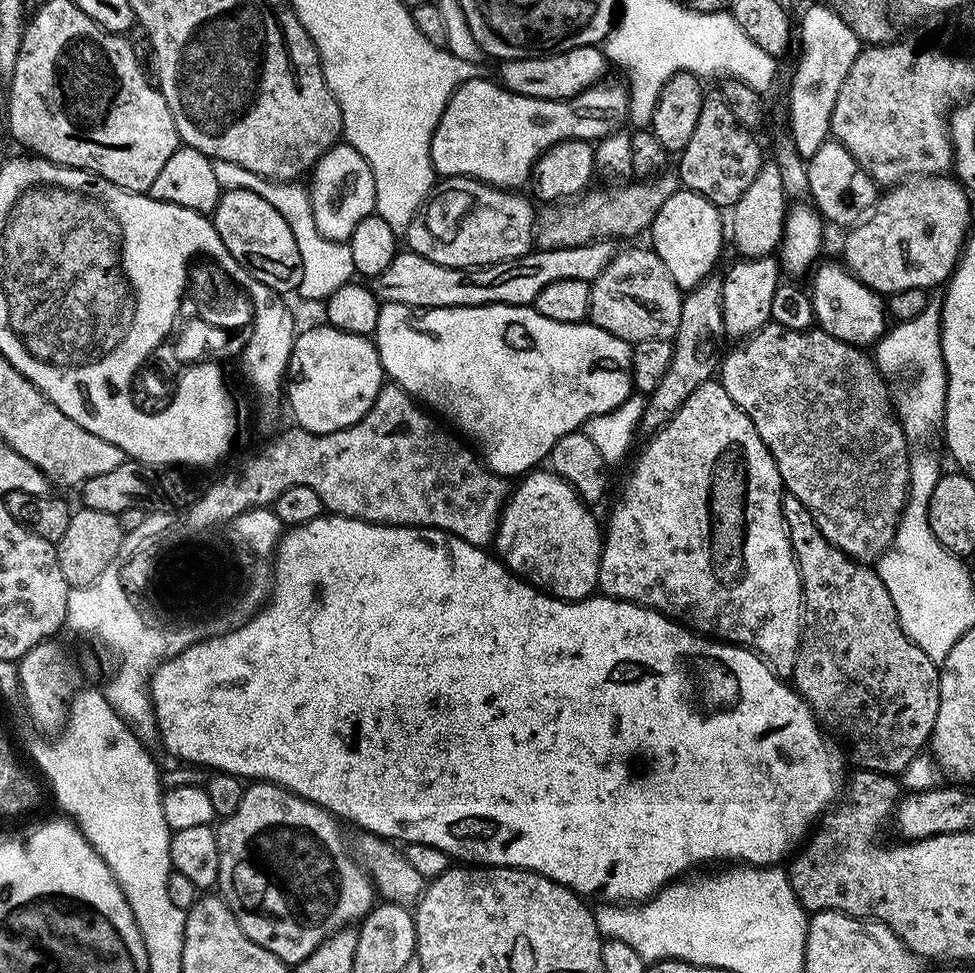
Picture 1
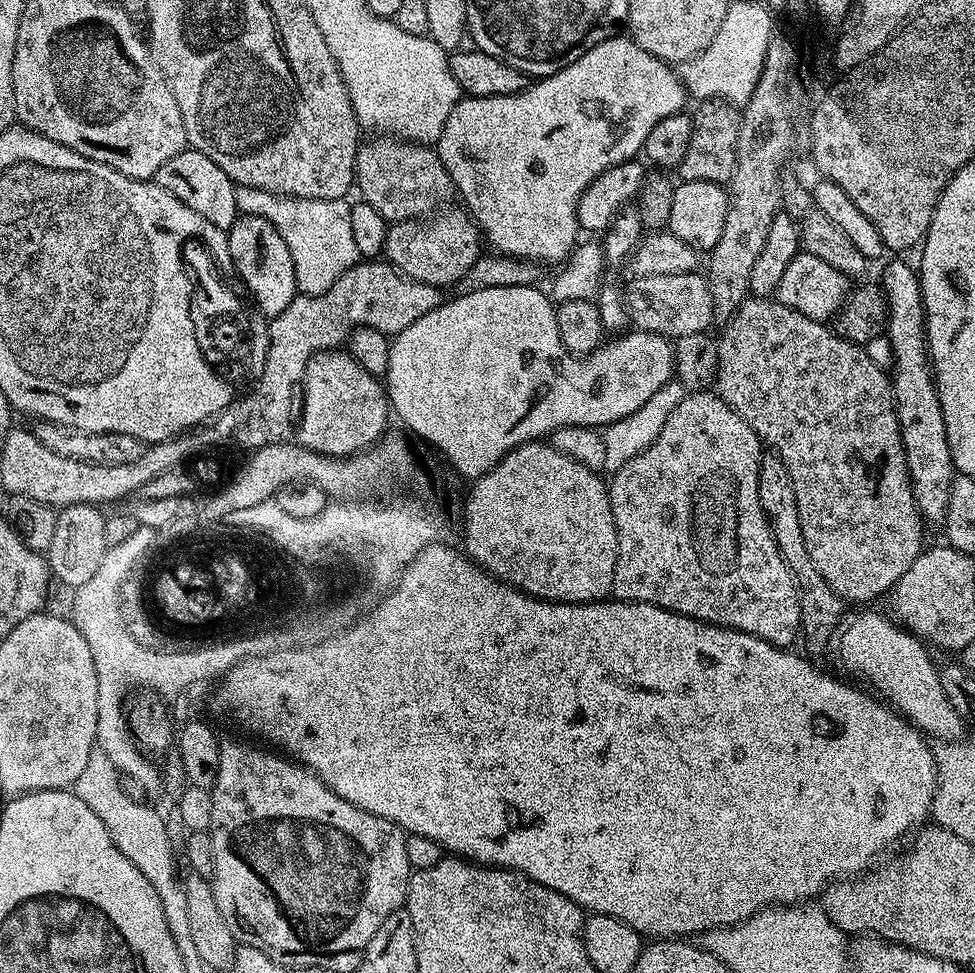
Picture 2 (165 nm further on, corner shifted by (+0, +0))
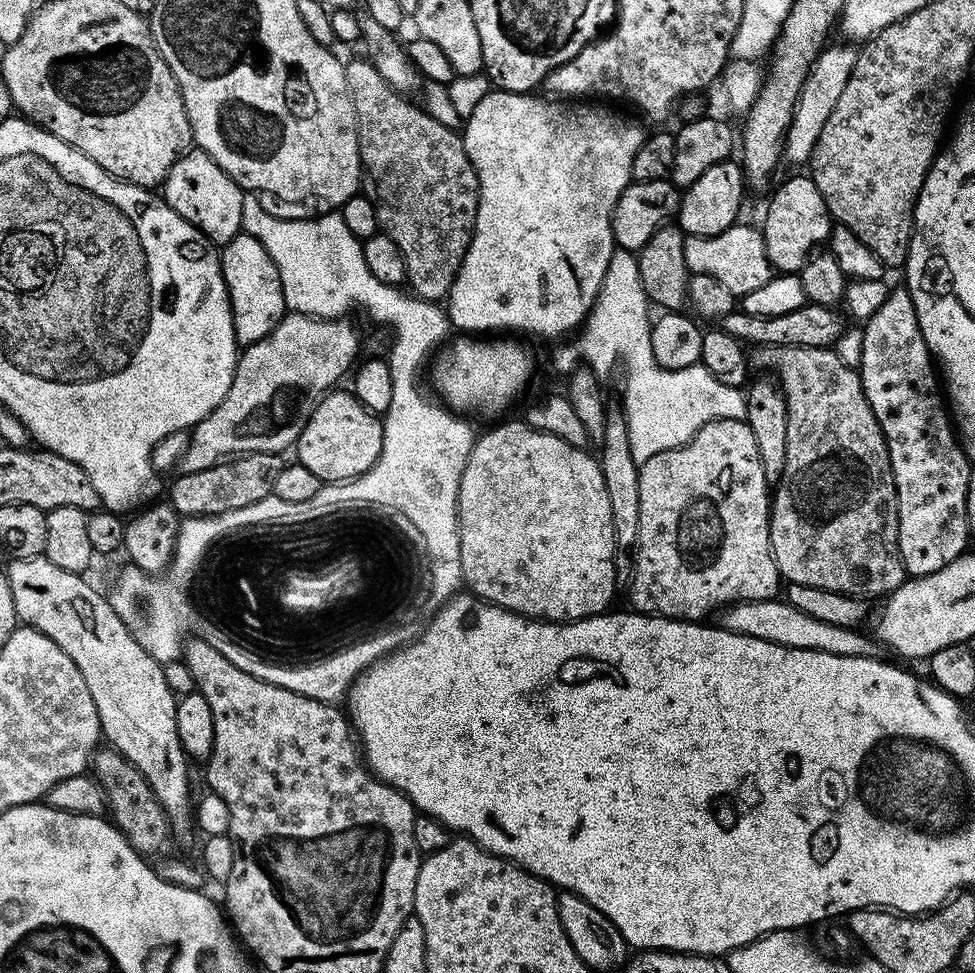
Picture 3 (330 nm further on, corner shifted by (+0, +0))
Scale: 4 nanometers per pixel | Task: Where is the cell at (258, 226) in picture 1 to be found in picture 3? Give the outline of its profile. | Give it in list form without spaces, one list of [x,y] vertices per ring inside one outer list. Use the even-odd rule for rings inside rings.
[[[241,234],[223,245],[219,258],[220,269],[228,287],[228,297],[232,303],[237,345],[247,346],[266,338],[266,334],[287,311],[279,272],[270,254],[266,254],[266,246],[262,246],[258,238]]]

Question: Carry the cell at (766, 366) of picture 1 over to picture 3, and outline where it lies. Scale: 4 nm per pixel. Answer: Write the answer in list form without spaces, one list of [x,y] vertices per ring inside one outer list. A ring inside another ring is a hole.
[[[769,344],[753,347],[750,352],[750,360],[755,367],[757,364],[758,367],[765,368],[768,371],[765,373],[771,374],[778,381],[780,391],[784,393],[786,398],[786,410],[788,411],[786,470],[782,470],[782,478],[779,484],[775,485],[768,514],[770,546],[781,577],[788,584],[801,584],[802,586],[814,586],[822,590],[834,590],[847,596],[859,596],[861,598],[887,597],[898,586],[902,586],[906,579],[904,563],[900,557],[900,547],[898,546],[898,506],[900,503],[896,493],[894,473],[892,473],[892,467],[890,466],[888,443],[882,434],[882,426],[878,426],[878,418],[874,418],[874,410],[862,390],[859,371],[844,362],[832,348],[811,348],[810,346],[779,348],[777,344]]]

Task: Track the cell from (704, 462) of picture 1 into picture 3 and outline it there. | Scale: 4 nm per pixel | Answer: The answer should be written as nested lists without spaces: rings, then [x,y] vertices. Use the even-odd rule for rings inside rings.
[[[718,420],[706,422],[704,426],[684,445],[674,449],[663,450],[655,454],[644,464],[639,465],[638,472],[638,534],[634,547],[636,569],[632,572],[632,585],[628,588],[628,596],[632,599],[631,607],[645,614],[670,616],[674,620],[700,622],[711,612],[733,605],[742,604],[746,600],[770,600],[782,588],[782,577],[774,560],[768,533],[768,514],[770,511],[770,486],[762,474],[762,462],[758,459],[758,445],[754,443],[754,434],[750,434],[750,426],[744,420]]]

